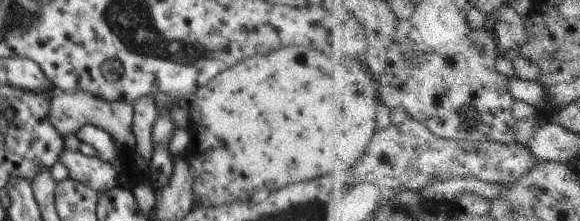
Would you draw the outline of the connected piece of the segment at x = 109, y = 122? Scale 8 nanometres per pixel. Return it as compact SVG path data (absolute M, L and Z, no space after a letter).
M57 89L51 99L47 117L62 137L68 133L76 135L82 126L92 124L106 130L106 133L109 133L120 146L133 152L136 147L136 136L133 132L133 111L133 105L128 102L109 102L88 92L64 92Z

